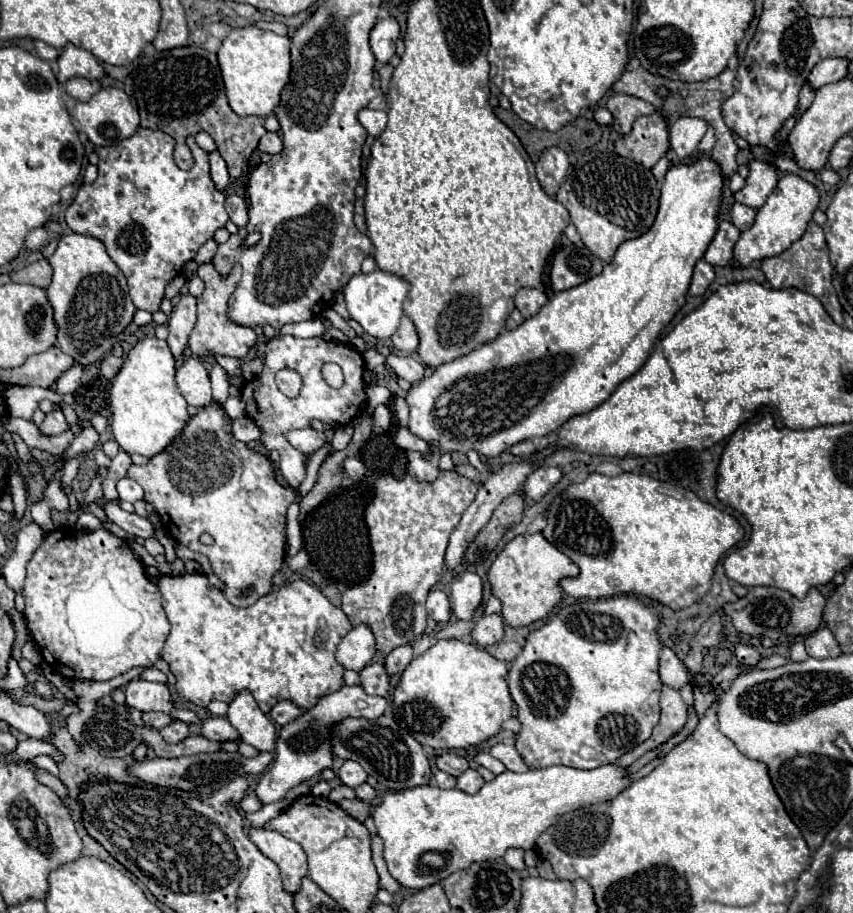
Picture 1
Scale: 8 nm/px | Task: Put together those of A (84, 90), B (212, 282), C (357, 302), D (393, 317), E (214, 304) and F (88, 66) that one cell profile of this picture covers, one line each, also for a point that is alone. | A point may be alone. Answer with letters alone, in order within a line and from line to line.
A
B E
C D
F

